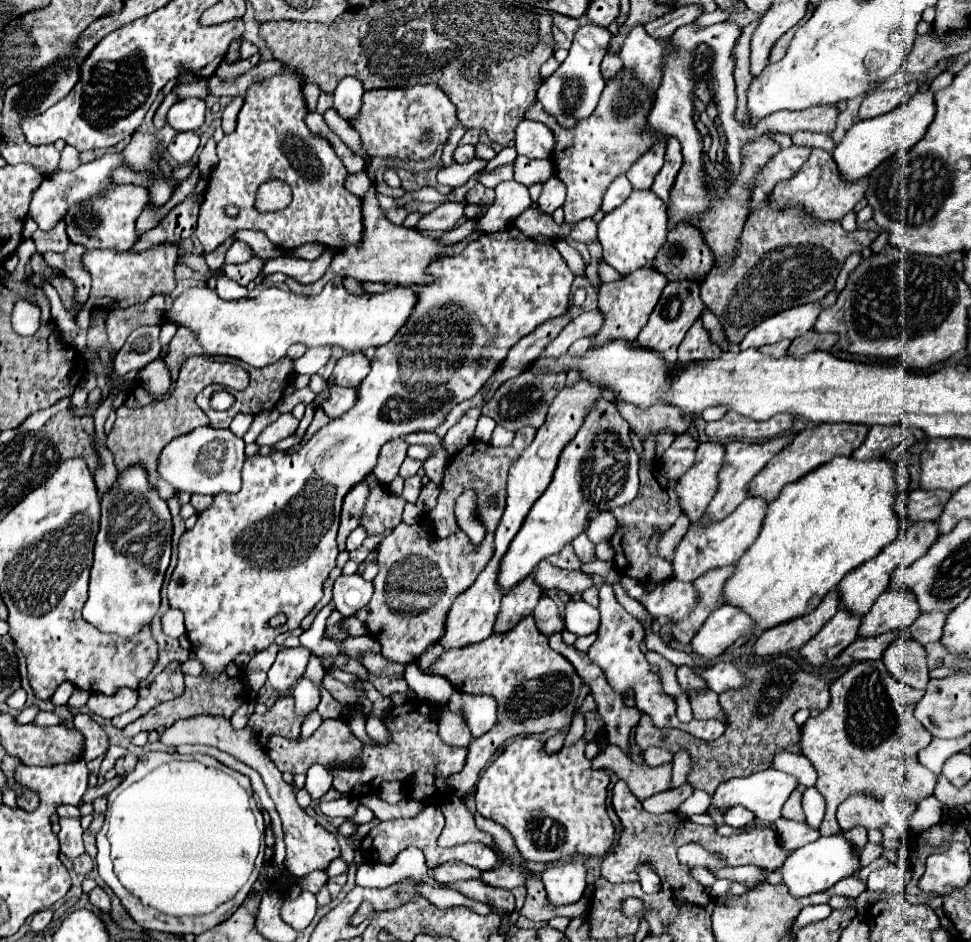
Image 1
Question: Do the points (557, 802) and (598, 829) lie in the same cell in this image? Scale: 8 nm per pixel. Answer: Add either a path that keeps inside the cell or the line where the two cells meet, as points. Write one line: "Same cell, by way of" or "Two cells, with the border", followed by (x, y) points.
Same cell, by way of (569, 802), (591, 825), (597, 830)

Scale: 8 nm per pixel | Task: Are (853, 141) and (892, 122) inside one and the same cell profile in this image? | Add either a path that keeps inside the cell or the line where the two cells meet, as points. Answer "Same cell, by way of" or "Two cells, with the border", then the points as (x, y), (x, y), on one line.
Same cell, by way of (872, 133)

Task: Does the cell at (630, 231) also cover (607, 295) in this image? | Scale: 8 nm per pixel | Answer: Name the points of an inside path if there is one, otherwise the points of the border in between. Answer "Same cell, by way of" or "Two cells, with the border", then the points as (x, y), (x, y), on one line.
Two cells, with the border (623, 275), (638, 271), (640, 268), (646, 267), (647, 265), (653, 265)

